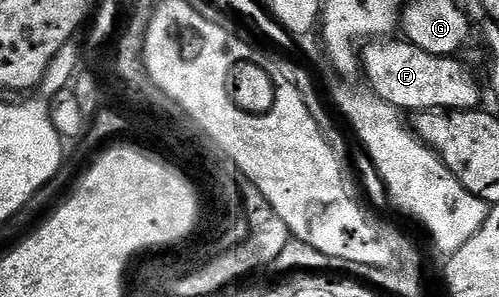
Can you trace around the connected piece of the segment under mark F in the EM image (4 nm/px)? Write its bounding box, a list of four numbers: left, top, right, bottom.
[363,39,481,111]

